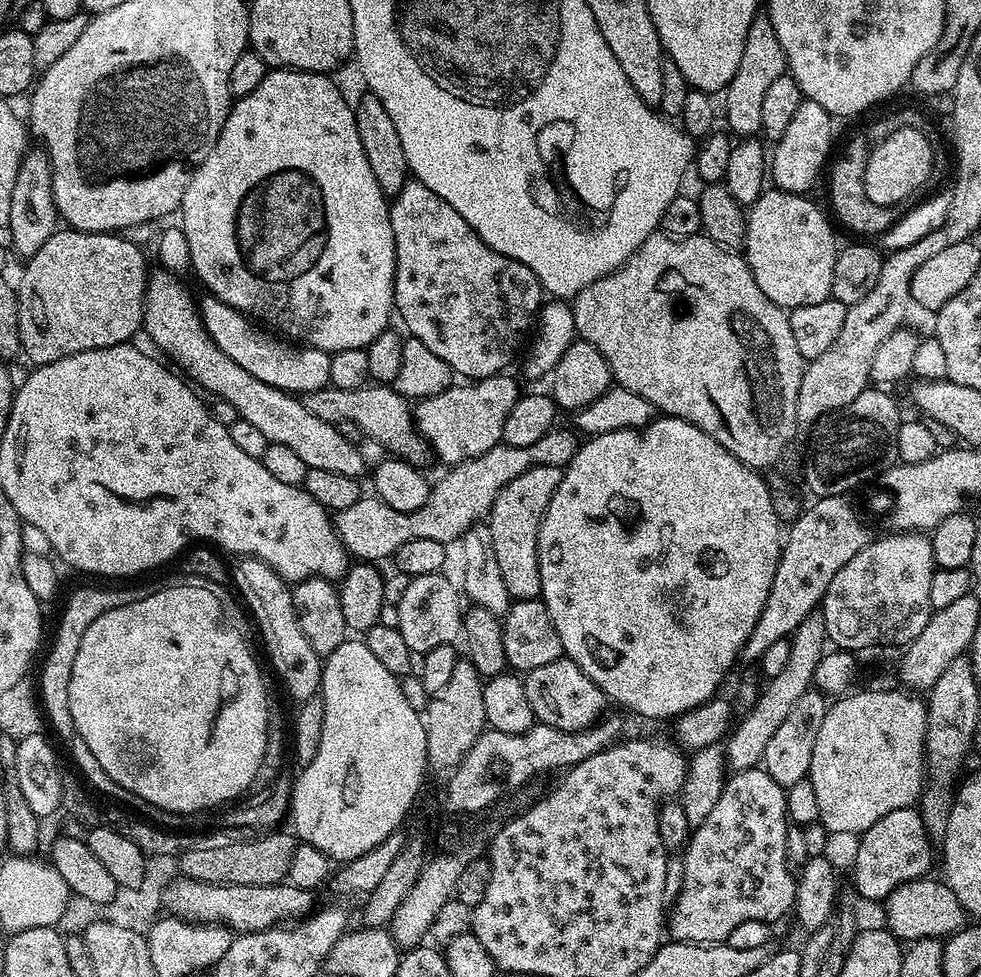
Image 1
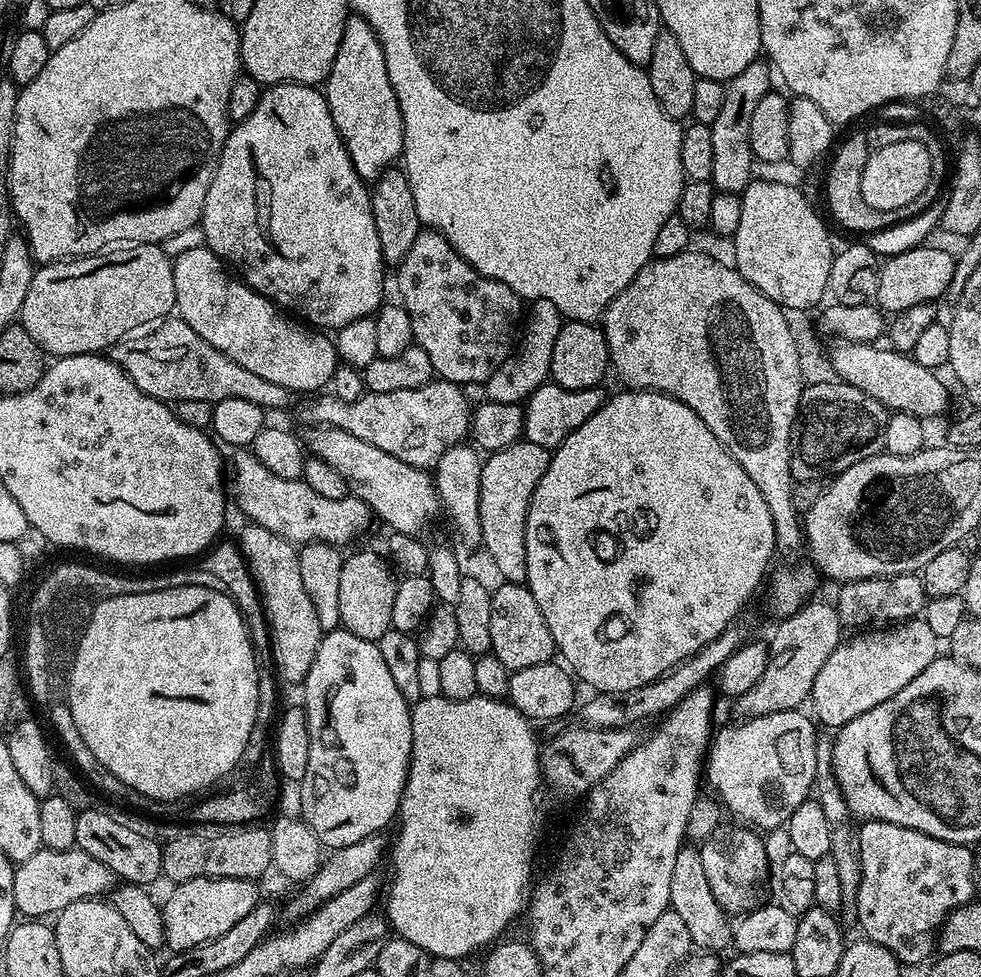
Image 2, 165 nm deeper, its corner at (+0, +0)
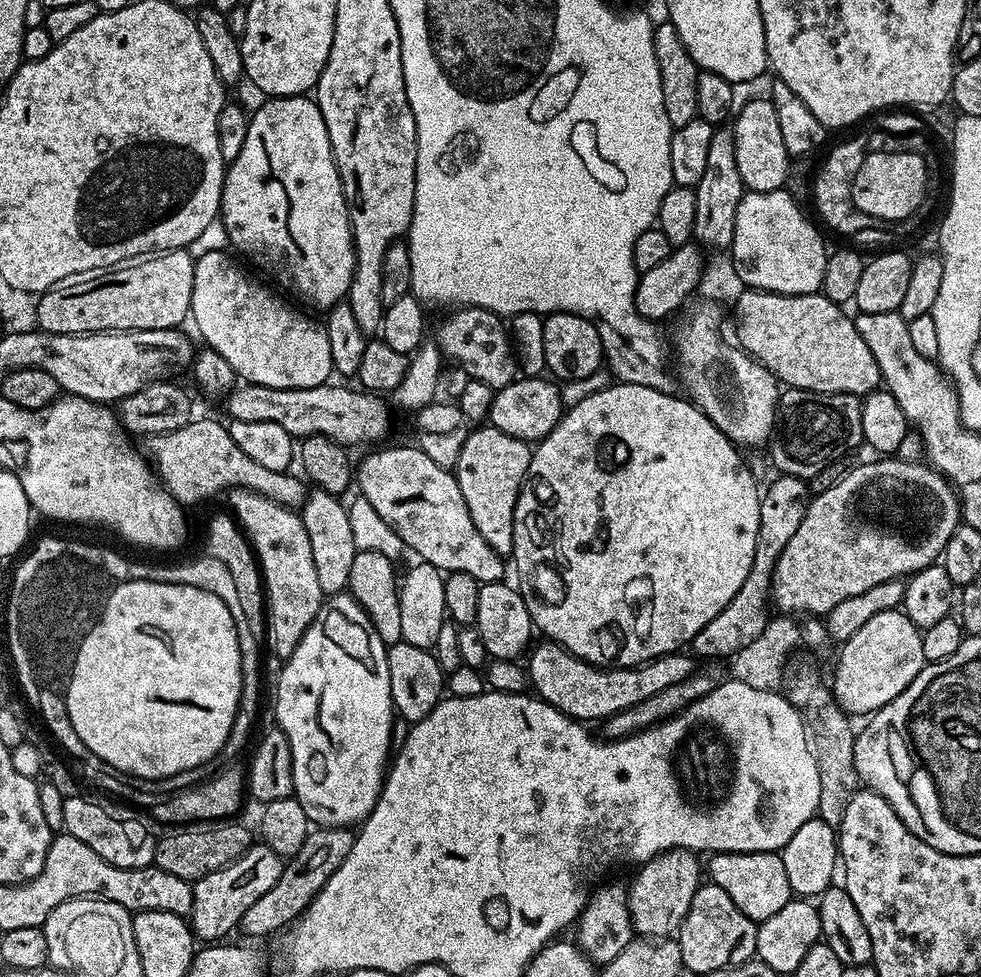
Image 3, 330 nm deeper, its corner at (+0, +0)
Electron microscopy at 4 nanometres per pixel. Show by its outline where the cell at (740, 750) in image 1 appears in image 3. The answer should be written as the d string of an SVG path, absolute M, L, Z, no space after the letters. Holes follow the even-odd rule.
M671 848L669 852L660 852L645 864L639 865L632 884L627 885L628 909L632 919L632 931L640 938L668 938L679 933L680 923L690 910L690 902L694 902L694 894L702 883L702 860L695 852L687 852L685 848Z

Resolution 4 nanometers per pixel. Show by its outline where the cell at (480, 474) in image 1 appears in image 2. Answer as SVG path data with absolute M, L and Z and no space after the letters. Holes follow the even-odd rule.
M236 450L230 456L230 496L236 499L236 504L248 515L251 523L262 526L282 538L286 538L291 544L303 546L306 544L335 544L345 546L351 540L356 540L368 528L368 523L374 520L373 514L358 497L349 495L346 498L325 498L323 494L317 494L311 486L306 486L303 478L278 478L271 470L266 470L262 462L250 450Z

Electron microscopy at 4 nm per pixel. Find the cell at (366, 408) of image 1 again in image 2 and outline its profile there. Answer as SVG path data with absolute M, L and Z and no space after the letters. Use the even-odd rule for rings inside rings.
M169 314L162 318L154 318L154 322L146 322L138 326L129 336L123 336L118 344L112 345L110 358L121 370L128 375L147 396L153 396L165 402L179 402L181 400L205 400L215 404L217 400L226 398L246 398L246 402L254 402L265 410L271 408L288 408L294 400L294 394L286 386L278 386L278 382L270 382L260 375L246 370L246 366L238 366L226 354L214 350L210 342L203 340L179 315Z

